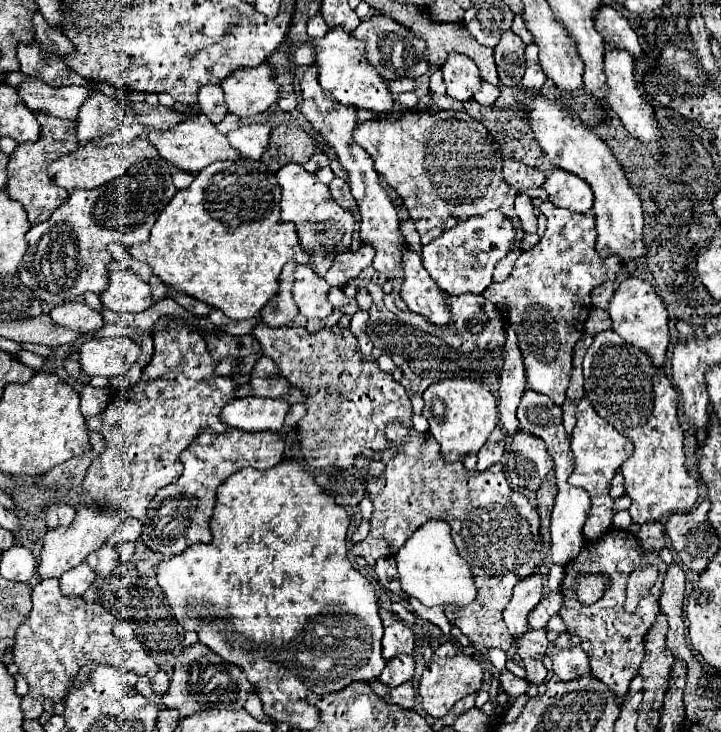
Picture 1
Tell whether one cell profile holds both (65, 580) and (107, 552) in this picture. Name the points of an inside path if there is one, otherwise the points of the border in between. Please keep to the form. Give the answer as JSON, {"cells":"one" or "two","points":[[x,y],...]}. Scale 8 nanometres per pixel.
{"cells":"two","points":[[82,596],[92,586],[92,583],[95,581],[95,573],[90,569],[90,566],[87,566],[87,563],[85,562]]}

